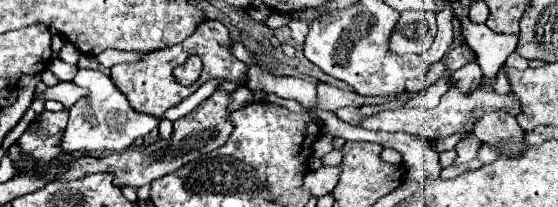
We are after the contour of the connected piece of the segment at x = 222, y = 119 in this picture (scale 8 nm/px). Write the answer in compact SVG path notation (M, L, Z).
M214 91L208 99L204 99L194 111L190 111L188 115L180 117L178 121L174 121L174 133L172 139L164 141L158 139L152 145L144 145L140 149L126 149L122 153L112 153L104 159L96 159L96 157L76 157L68 161L66 173L62 175L62 179L70 181L70 179L80 179L84 175L90 173L114 173L114 183L124 187L124 185L132 185L132 187L142 187L152 183L154 179L162 177L164 173L172 173L174 169L180 169L182 165L186 165L188 161L198 159L204 153L210 153L214 149L218 149L220 145L224 145L224 141L228 141L234 123L230 121L230 93L226 91Z

